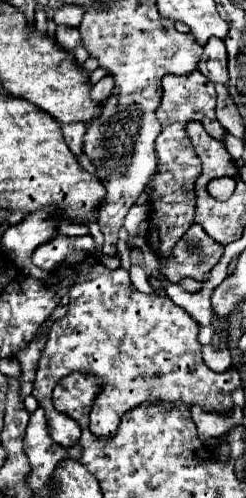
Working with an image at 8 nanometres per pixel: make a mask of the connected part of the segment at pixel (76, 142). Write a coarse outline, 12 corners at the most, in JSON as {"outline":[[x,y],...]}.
{"outline":[[61,125],[71,153],[83,153],[87,125]]}

